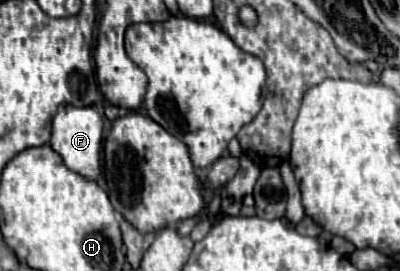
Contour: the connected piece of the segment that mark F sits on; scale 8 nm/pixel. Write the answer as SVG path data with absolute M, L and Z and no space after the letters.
M60 104L54 122L52 122L52 138L50 146L64 158L64 164L90 180L96 180L102 174L101 148L103 134L103 117L93 106L72 106L72 104Z

